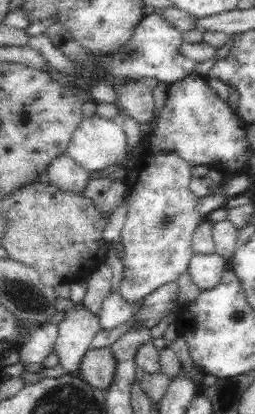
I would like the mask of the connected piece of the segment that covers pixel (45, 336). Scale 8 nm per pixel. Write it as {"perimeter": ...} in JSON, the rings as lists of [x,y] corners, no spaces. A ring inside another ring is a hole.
{"perimeter":[[[45,322],[29,335],[30,337],[19,346],[19,362],[22,366],[41,365],[54,351],[58,339],[58,326],[53,322]]]}

